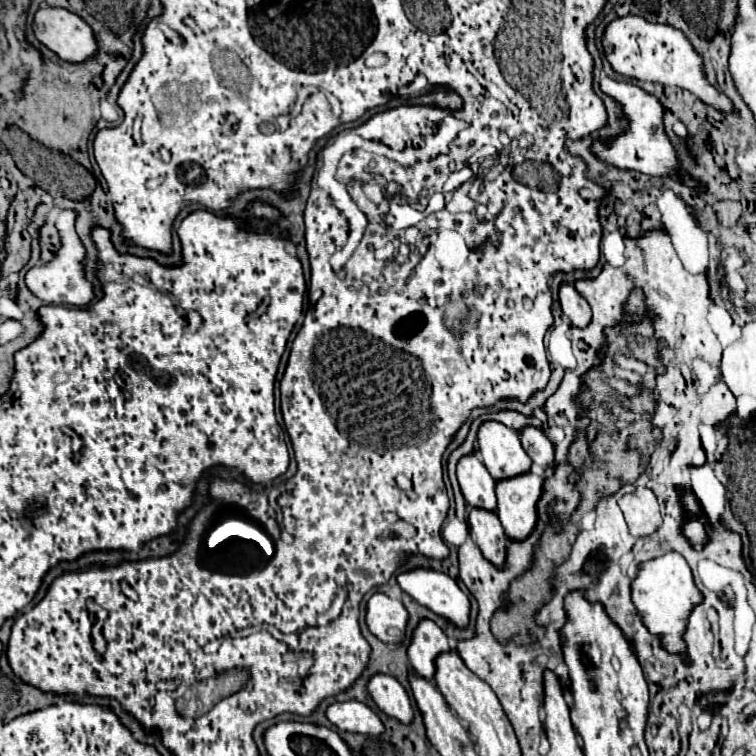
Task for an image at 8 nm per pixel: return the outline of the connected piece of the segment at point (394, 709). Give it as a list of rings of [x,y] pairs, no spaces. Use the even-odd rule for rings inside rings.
[[[373,674],[367,682],[367,692],[375,700],[379,710],[383,710],[387,716],[397,718],[403,724],[409,724],[413,720],[409,696],[393,676]]]

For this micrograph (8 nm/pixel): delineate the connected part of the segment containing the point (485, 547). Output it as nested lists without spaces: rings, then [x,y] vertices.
[[[473,508],[469,512],[469,532],[489,562],[503,564],[507,536],[495,512],[485,508]]]

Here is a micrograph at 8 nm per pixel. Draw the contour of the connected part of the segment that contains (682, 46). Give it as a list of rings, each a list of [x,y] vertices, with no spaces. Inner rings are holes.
[[[623,16],[607,24],[601,44],[607,62],[617,74],[645,82],[681,86],[721,112],[733,110],[727,96],[719,94],[711,84],[707,84],[701,56],[697,56],[685,34],[677,32],[677,28],[669,28],[667,24],[649,24],[647,20],[641,20],[641,16]]]

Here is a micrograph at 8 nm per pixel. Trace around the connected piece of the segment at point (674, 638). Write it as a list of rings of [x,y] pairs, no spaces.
[[[667,552],[661,558],[649,560],[639,568],[637,578],[633,580],[633,602],[637,610],[641,612],[645,626],[661,636],[661,644],[669,652],[683,652],[685,644],[681,640],[685,632],[685,616],[689,616],[689,610],[693,604],[701,602],[701,592],[695,588],[691,570],[683,556],[677,552]]]

